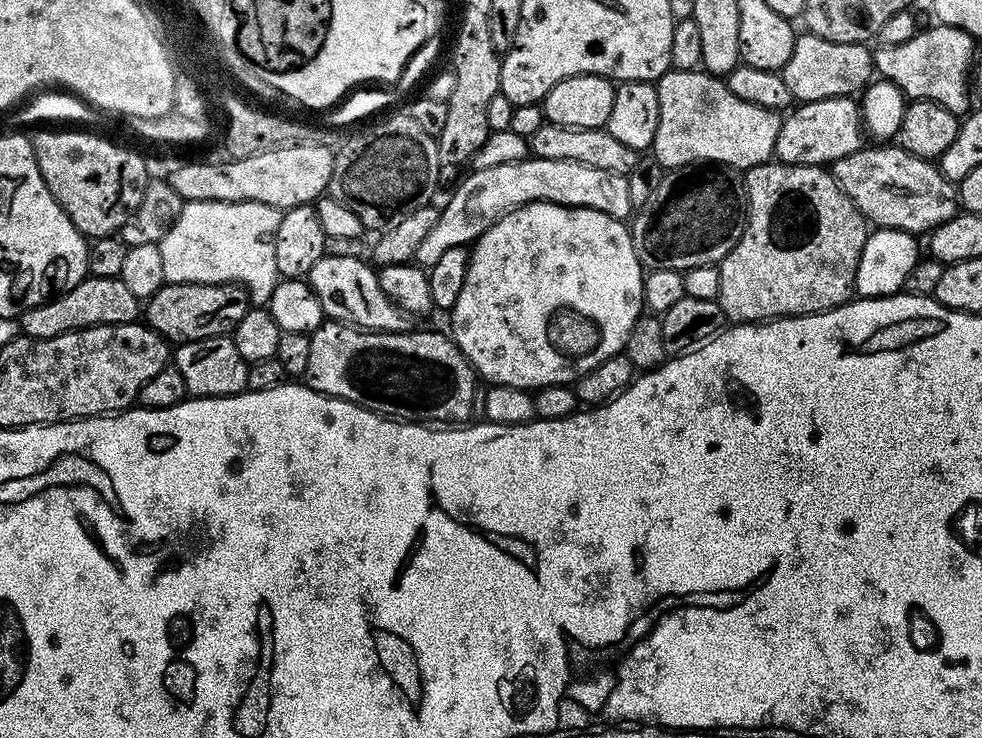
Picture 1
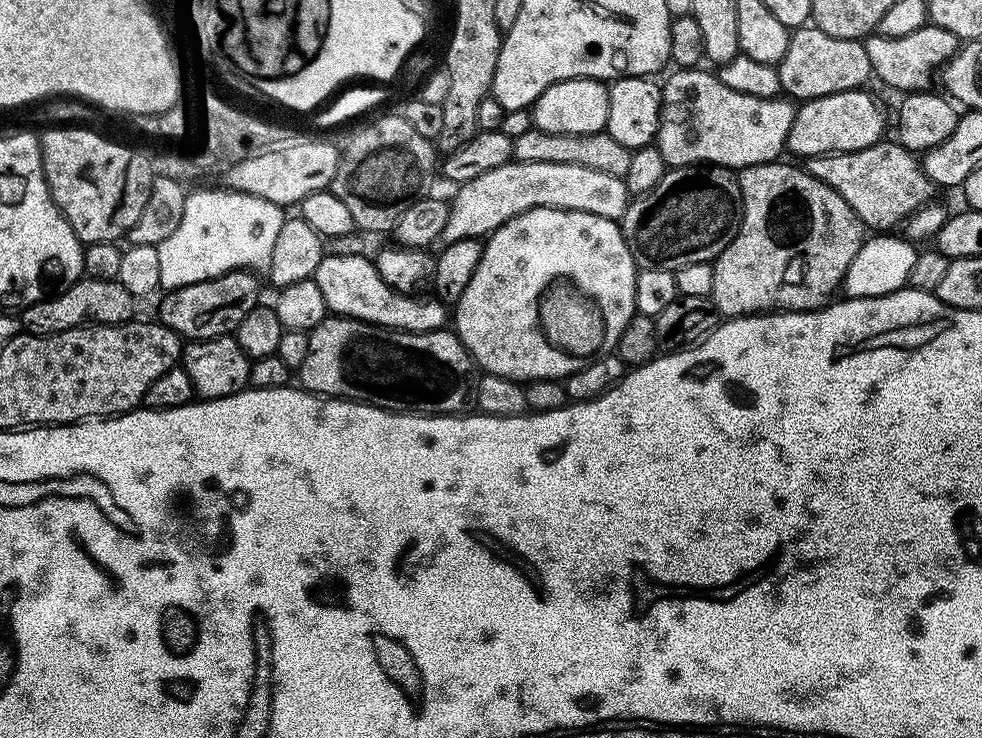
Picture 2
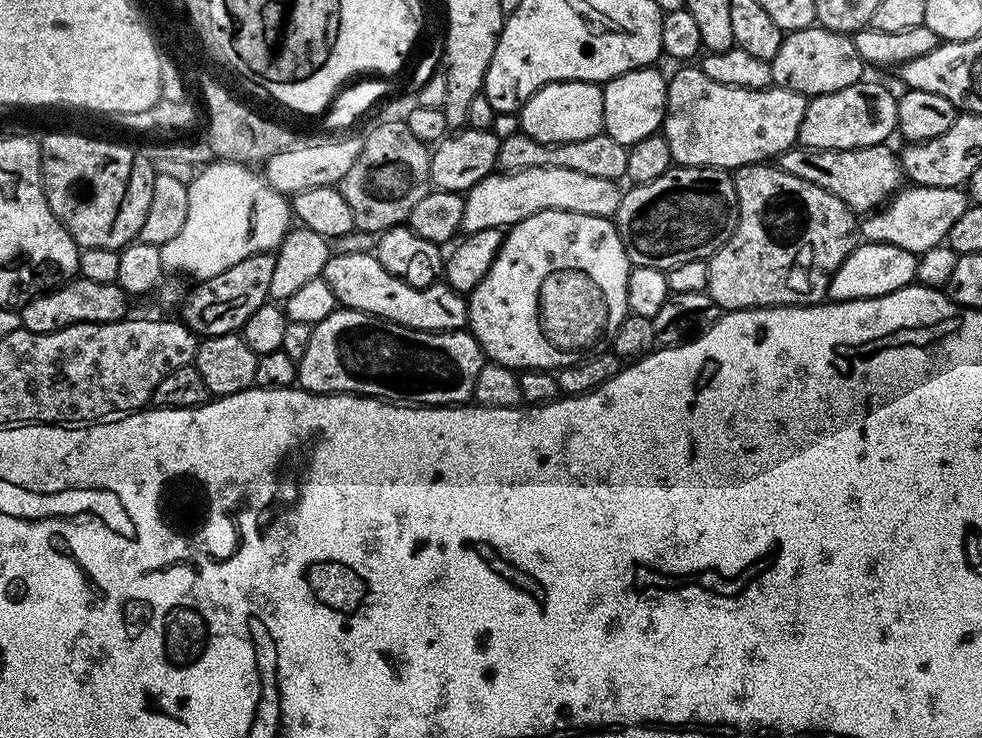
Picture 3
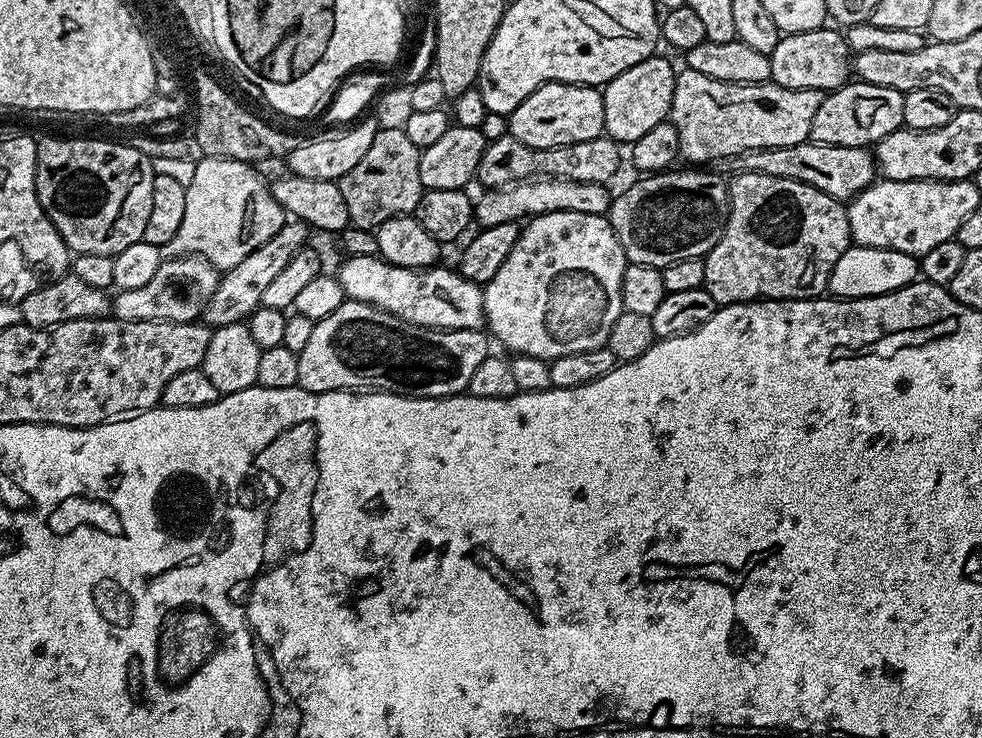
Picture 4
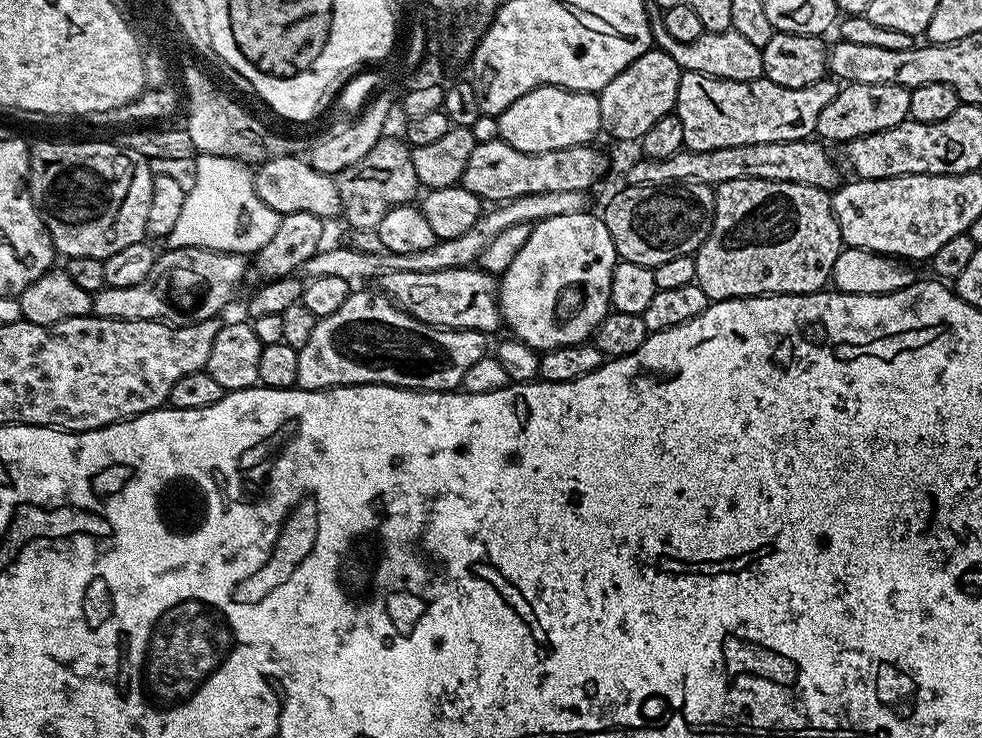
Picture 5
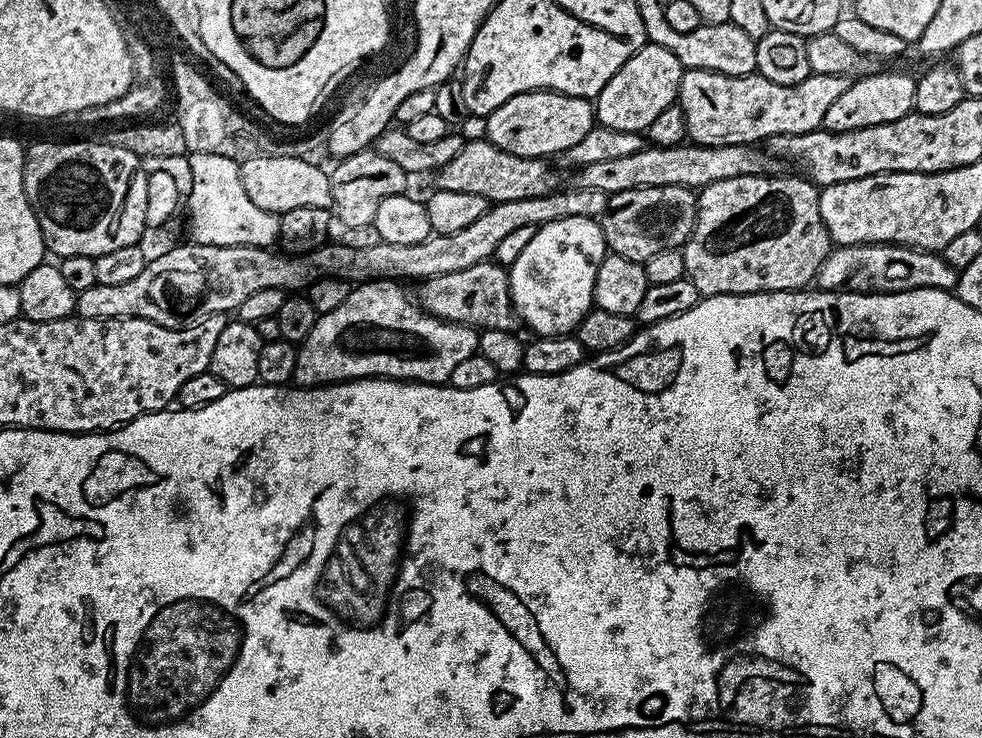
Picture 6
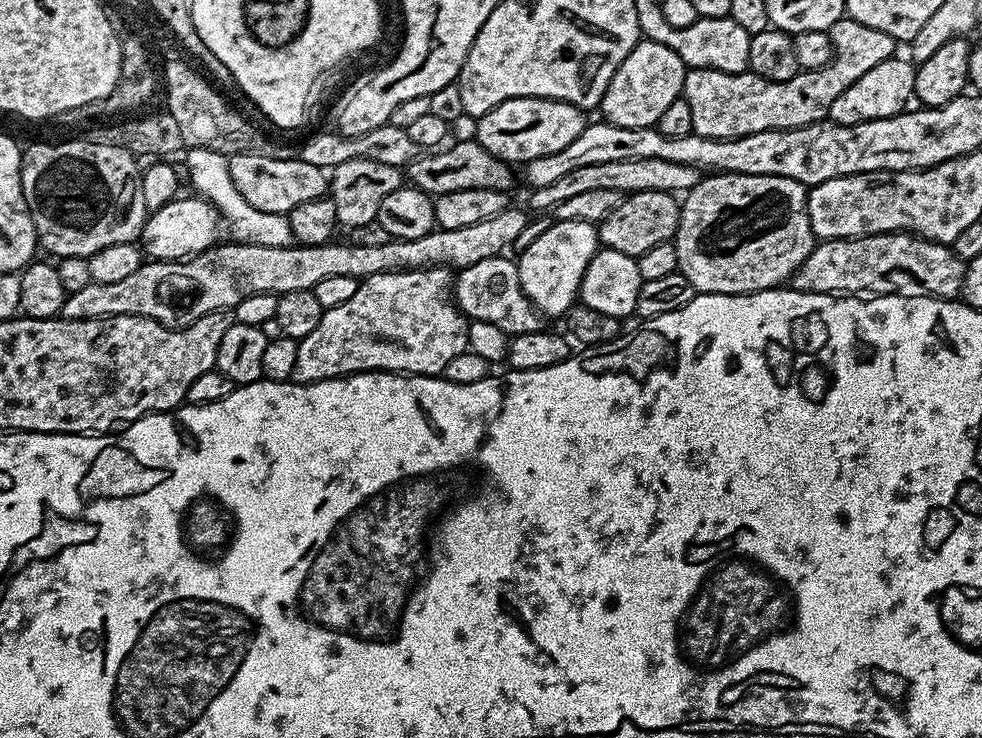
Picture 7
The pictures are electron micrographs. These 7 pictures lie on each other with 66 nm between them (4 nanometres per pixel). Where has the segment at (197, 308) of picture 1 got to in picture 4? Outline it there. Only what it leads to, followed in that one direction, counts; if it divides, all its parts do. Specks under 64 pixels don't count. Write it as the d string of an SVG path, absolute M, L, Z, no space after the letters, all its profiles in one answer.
M297 220L285 221L272 238L250 254L246 254L242 262L238 262L221 275L220 284L214 290L214 294L210 294L210 298L204 303L203 323L214 329L247 321L255 308L261 307L262 294L270 286L272 279L286 268L294 254L303 251L311 234L307 224Z

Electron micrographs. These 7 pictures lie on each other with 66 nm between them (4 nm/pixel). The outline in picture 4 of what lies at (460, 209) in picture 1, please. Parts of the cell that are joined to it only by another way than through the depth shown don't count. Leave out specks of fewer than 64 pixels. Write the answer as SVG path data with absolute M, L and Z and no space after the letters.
M555 176L519 180L517 184L510 184L507 188L481 191L480 200L478 196L474 204L474 220L480 228L489 228L502 222L520 222L525 218L541 216L543 212L581 212L603 216L612 207L613 197L608 196L608 190L603 184L558 180Z

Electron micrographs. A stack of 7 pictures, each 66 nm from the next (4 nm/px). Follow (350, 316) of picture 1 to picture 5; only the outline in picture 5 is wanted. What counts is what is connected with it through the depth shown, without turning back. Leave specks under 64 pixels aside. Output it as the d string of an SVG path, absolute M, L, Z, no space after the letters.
M478 266L451 268L450 270L430 270L429 272L411 272L394 270L379 277L378 288L389 300L393 300L407 316L413 316L418 322L435 328L469 328L475 332L492 334L496 327L501 327L500 285L497 277L483 272Z

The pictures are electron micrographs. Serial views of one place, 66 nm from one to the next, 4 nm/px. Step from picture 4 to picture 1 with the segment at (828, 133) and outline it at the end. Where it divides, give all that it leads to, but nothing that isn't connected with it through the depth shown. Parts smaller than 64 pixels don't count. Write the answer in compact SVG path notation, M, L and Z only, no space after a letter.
M853 97L826 98L822 102L800 104L787 115L781 119L774 153L775 159L781 164L830 166L838 158L854 154L865 143L866 132L862 127L860 106Z

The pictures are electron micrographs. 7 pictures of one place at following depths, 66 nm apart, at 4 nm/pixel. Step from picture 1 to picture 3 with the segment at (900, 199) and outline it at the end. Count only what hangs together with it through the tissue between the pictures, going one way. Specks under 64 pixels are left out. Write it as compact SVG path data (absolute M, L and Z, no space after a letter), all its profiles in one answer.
M887 143L850 150L793 146L781 154L778 166L786 170L786 174L794 174L806 182L814 182L814 186L822 186L822 190L834 194L834 198L842 198L842 202L846 202L853 212L867 214L887 204L902 187L899 155L888 147Z

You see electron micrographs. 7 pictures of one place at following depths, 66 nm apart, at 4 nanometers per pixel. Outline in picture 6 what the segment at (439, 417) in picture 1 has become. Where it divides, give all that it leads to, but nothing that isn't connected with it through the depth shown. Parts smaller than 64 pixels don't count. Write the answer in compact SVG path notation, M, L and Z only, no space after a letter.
M395 280L356 284L342 306L319 313L314 330L301 340L296 353L295 383L327 386L350 380L387 378L418 384L448 384L450 374L466 358L477 355L480 337L466 324L451 324L425 312Z

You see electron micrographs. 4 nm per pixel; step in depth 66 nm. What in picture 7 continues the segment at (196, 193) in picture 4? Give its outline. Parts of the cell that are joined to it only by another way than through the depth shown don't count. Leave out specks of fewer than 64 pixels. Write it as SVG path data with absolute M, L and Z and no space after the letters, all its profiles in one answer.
M188 148L188 172L192 175L192 184L197 188L199 195L207 200L209 204L215 206L222 213L223 219L232 227L233 241L241 244L257 244L258 246L282 246L289 247L293 243L293 232L288 225L287 215L279 212L263 212L254 206L250 206L250 202L246 202L246 198L242 198L242 194L238 194L238 186L234 186L234 178L230 178L230 170L228 169L228 160L220 152L214 150L206 150L205 148Z

